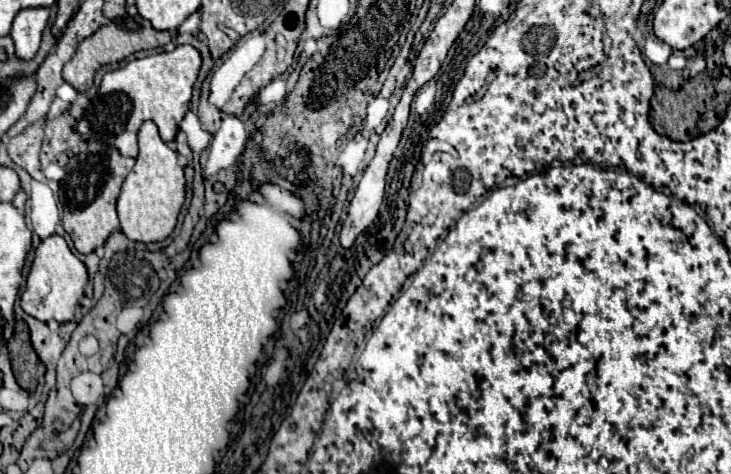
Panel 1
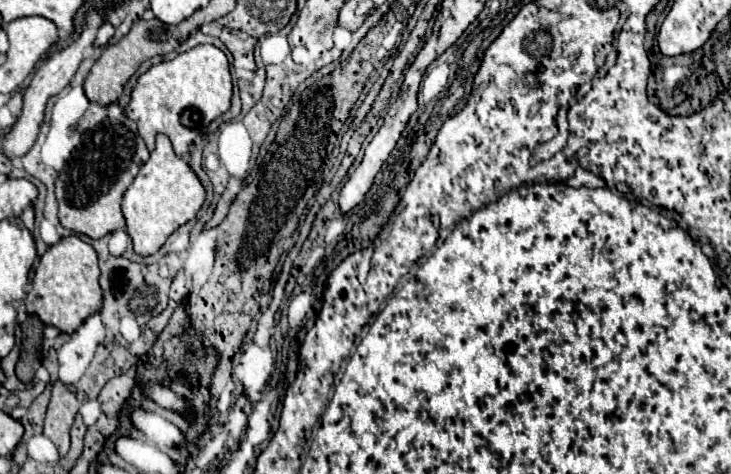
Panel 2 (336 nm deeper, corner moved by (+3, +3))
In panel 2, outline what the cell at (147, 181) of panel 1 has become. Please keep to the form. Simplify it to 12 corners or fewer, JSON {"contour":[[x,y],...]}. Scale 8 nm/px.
{"contour":[[168,136],[122,202],[134,252],[156,254],[206,190]]}

